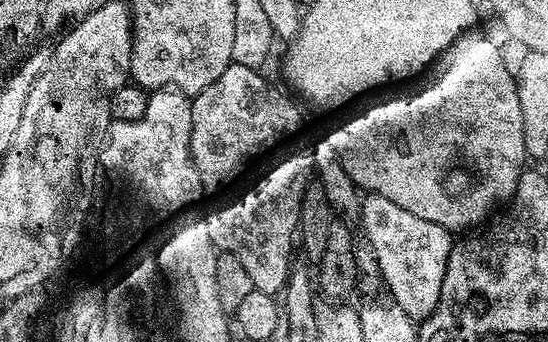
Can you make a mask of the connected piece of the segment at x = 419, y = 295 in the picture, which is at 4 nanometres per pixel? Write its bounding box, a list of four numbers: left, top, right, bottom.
[360,194,455,322]

